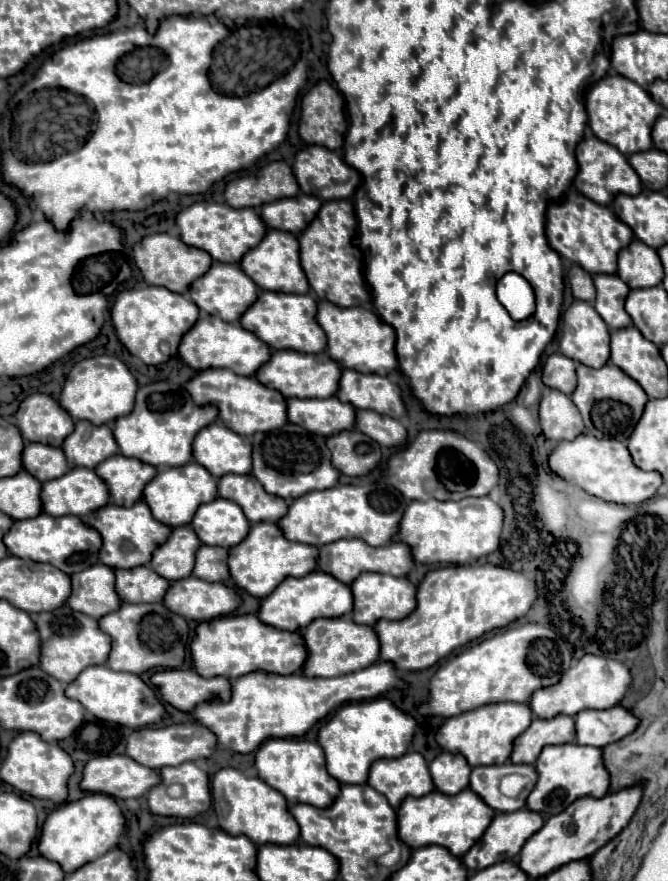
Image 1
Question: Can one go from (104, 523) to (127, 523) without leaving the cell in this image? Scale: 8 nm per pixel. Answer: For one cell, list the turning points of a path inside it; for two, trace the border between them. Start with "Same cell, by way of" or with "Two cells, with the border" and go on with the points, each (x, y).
Same cell, by way of (104, 522)

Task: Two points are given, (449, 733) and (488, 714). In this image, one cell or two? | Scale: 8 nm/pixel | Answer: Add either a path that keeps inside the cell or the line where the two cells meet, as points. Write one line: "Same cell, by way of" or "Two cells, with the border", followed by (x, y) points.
Same cell, by way of (461, 721)

